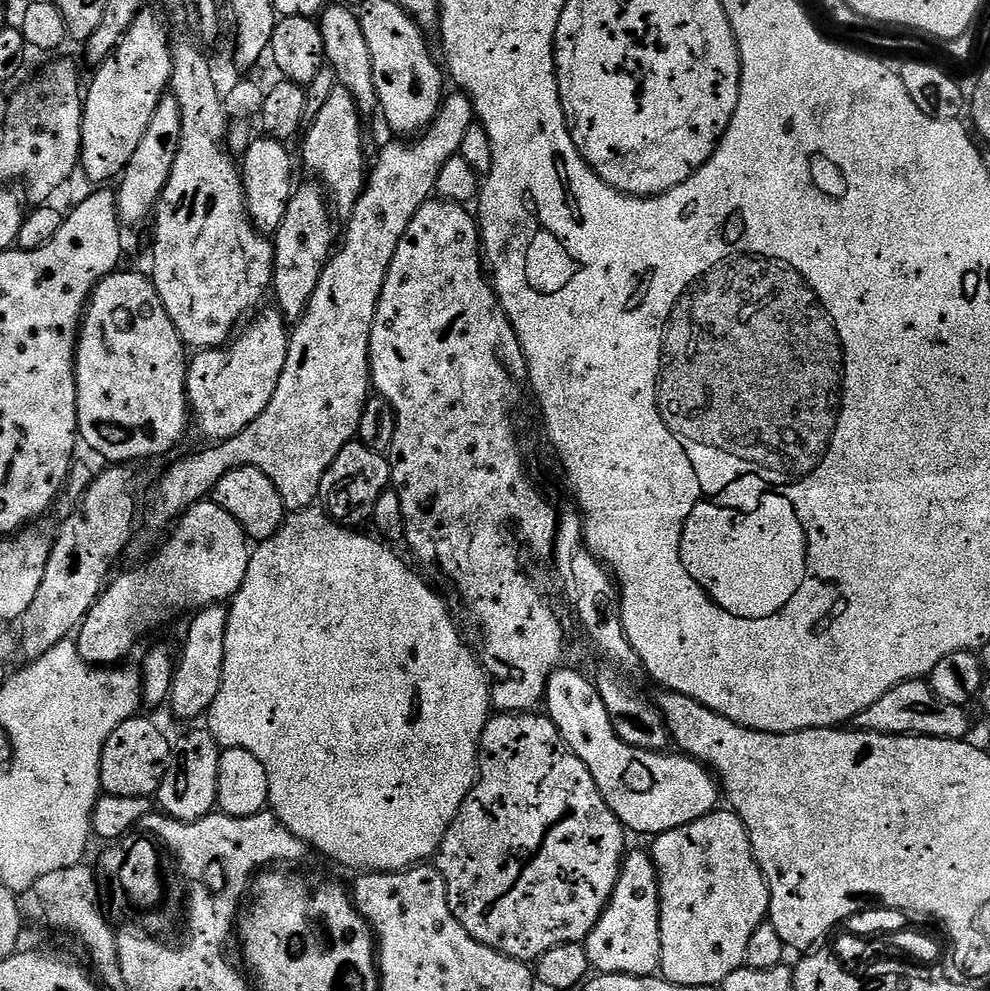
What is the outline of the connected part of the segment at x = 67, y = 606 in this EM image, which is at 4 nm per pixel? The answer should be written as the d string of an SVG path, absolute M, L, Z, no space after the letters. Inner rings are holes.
M108 466L108 469L89 486L84 492L84 497L80 500L80 512L72 512L64 520L64 525L60 528L60 533L55 533L54 539L52 541L52 553L50 554L50 562L46 562L46 575L42 578L42 586L38 586L38 595L34 597L34 602L30 602L30 610L26 610L26 614L21 616L18 621L18 641L19 641L19 651L23 654L24 660L31 662L42 654L46 654L46 650L50 650L54 646L58 646L58 642L69 639L79 629L80 624L88 616L88 611L96 605L96 599L99 598L101 592L104 591L106 587L106 581L109 579L108 571L112 568L112 563L119 558L120 552L122 553L127 549L130 541L134 536L134 527L132 528L132 523L136 520L136 495L140 492L140 484L136 481L136 472L132 466Z

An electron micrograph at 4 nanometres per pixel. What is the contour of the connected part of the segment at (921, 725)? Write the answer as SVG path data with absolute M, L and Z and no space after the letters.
M923 679L907 680L894 690L882 694L870 710L862 710L854 721L857 729L866 732L890 732L893 734L907 734L909 736L933 736L943 740L965 739L972 724L968 721L965 709L954 702L942 702L938 694Z

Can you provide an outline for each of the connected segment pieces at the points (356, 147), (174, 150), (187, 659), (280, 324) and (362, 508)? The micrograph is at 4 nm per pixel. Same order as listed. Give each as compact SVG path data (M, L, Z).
M337 86L330 98L326 98L326 106L322 106L322 110L318 110L318 114L311 117L302 138L304 164L326 189L334 205L335 215L341 218L351 216L358 198L364 193L366 164L364 168L364 132L360 129L360 123L362 117L354 98L346 89Z
M165 94L158 102L158 110L154 110L154 118L150 118L150 126L146 126L146 134L142 134L142 142L138 142L138 150L134 150L130 162L118 177L120 188L115 193L121 225L140 224L155 213L156 204L170 178L170 170L174 170L174 158L178 158L181 142L182 106L178 106L176 96Z
M213 604L211 608L199 609L191 617L188 633L184 636L184 649L174 664L172 689L168 691L167 703L180 720L196 720L207 713L208 707L218 698L222 686L222 666L226 658L226 626L228 608L224 604Z
M268 307L257 311L223 348L206 348L191 357L188 407L195 431L197 428L208 439L205 441L223 442L242 434L270 406L270 398L278 390L278 378L282 378L288 357L290 324L279 308Z
M353 442L342 446L342 450L330 462L330 470L322 478L320 500L329 516L345 526L364 526L371 521L374 505L392 482L392 466L389 457L382 452L370 450L365 444Z

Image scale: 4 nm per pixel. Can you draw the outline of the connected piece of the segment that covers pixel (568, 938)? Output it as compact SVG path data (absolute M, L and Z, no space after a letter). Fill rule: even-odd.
M513 712L496 714L489 719L480 739L480 763L476 785L472 787L466 802L462 802L459 814L446 830L446 838L442 838L438 853L438 867L446 882L448 901L454 918L462 922L464 929L478 943L490 946L510 958L525 962L539 960L542 954L554 950L554 946L587 941L588 935L602 918L614 894L626 855L626 847L624 848L626 829L610 810L610 806L606 806L598 786L594 786L594 778L590 778L590 770L586 770L586 766L582 766L579 758L568 749L566 742L560 737L558 726L554 726L554 722L548 719L547 715L536 715L532 712Z

